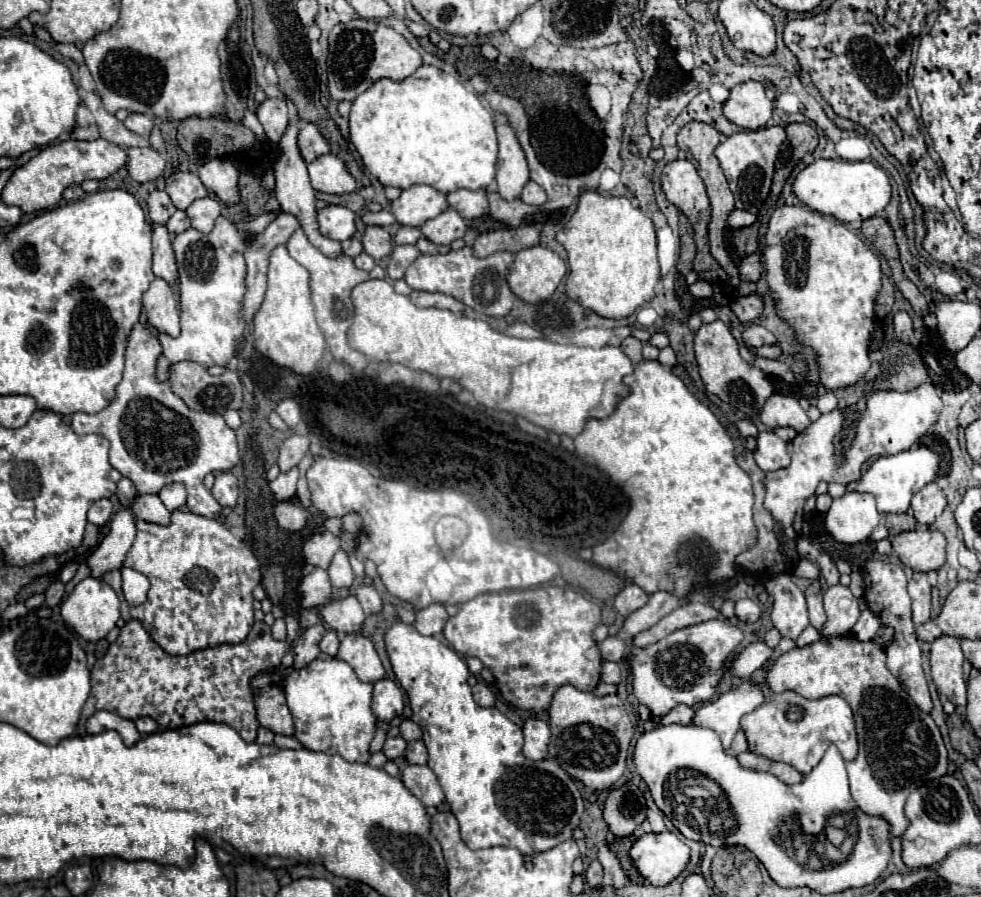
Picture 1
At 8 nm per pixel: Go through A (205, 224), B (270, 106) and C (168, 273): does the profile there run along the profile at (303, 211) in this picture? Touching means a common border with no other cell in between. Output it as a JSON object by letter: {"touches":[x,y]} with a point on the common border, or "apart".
{"A":"apart","B":{"touches":[284,133]},"C":"apart"}

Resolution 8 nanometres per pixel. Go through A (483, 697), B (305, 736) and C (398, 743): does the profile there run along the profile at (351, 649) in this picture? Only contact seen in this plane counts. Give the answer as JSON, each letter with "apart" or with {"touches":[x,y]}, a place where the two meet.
{"A":"apart","B":{"touches":[353,670]},"C":"apart"}

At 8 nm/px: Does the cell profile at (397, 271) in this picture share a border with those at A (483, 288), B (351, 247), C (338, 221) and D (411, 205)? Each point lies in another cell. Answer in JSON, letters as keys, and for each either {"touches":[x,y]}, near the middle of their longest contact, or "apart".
{"A":{"touches":[409,265]},"B":"apart","C":"apart","D":"apart"}

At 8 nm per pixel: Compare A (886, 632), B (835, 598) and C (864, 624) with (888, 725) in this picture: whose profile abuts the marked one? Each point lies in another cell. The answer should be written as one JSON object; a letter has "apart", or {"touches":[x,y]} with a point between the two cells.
{"A":{"touches":[877,646]},"B":{"touches":[834,637]},"C":{"touches":[860,639]}}

